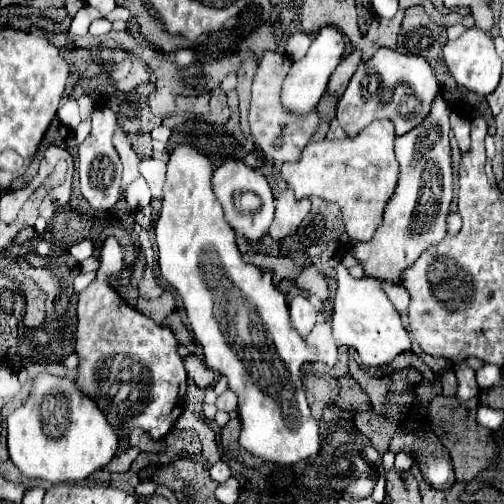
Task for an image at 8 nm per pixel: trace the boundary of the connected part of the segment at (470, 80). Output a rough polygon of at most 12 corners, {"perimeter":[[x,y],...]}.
{"perimeter":[[477,27],[447,41],[455,81],[477,95],[495,91],[501,59]]}

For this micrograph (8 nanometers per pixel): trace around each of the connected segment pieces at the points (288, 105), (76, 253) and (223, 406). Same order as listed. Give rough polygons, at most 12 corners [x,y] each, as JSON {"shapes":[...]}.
{"shapes":[[[323,27],[291,65],[281,107],[309,115],[345,53],[343,35]],[[89,239],[69,247],[73,259],[85,261],[93,255]],[[225,391],[217,397],[219,411],[235,411],[237,397],[233,391]]]}

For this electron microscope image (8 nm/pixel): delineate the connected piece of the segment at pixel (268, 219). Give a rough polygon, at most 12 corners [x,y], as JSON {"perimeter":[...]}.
{"perimeter":[[227,161],[211,185],[235,233],[259,241],[275,199],[259,169]]}

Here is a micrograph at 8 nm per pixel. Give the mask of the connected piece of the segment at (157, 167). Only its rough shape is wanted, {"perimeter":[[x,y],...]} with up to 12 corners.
{"perimeter":[[143,159],[141,173],[155,199],[161,199],[165,163]]}

